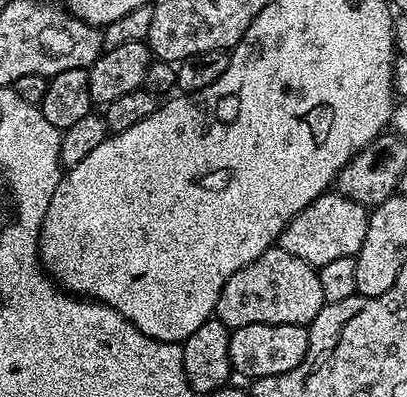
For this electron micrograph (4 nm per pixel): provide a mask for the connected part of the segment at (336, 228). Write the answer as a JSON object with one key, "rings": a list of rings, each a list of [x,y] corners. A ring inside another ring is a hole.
{"rings":[[[329,192],[318,196],[305,210],[298,212],[294,220],[281,232],[279,246],[290,256],[306,260],[306,264],[317,268],[330,264],[330,260],[355,258],[366,240],[369,211],[359,206],[354,200],[344,198],[341,194]]]}

